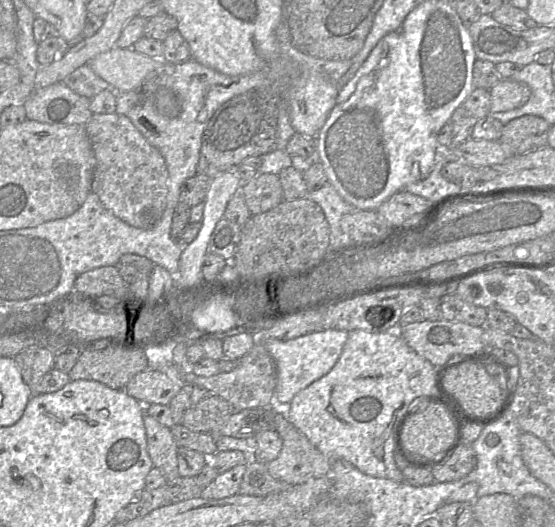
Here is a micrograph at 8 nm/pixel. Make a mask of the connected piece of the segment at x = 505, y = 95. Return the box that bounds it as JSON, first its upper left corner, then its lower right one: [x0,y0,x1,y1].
[489,79,531,113]

